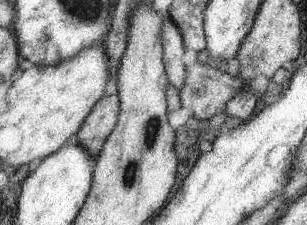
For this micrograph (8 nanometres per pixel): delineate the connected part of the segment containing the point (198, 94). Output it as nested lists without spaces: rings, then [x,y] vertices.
[[[198,62],[187,67],[185,85],[181,89],[182,106],[190,108],[193,117],[201,121],[221,112],[240,91],[253,90],[242,77],[232,76],[228,72],[223,73],[215,68],[215,64],[201,65]]]

